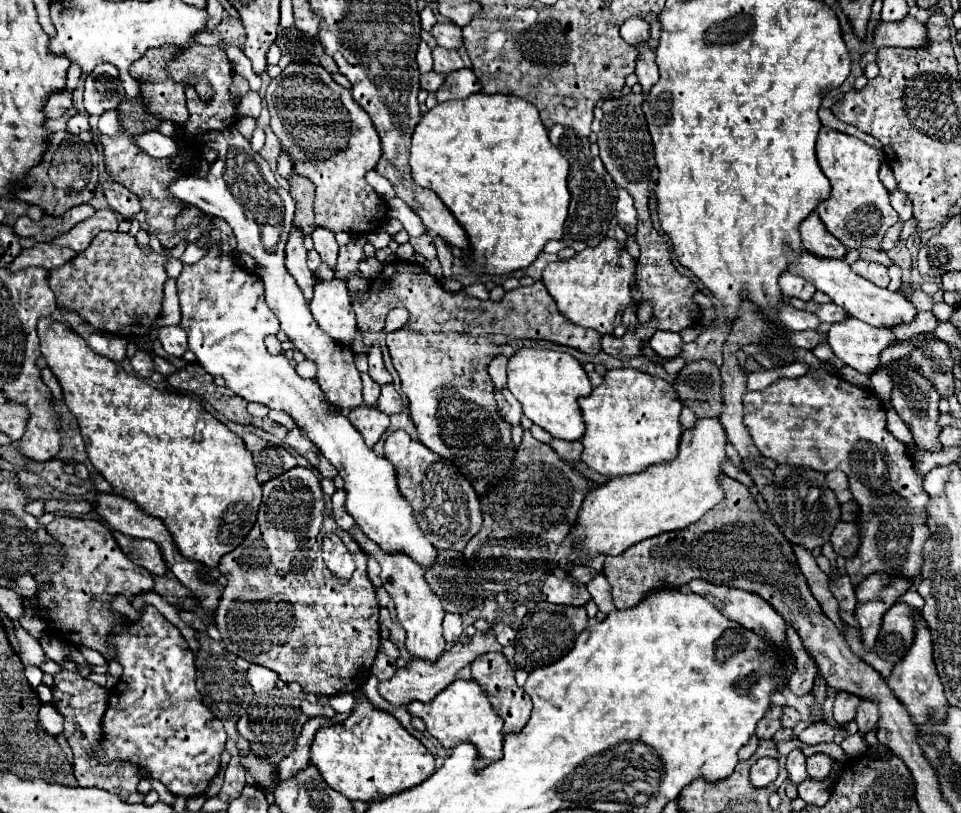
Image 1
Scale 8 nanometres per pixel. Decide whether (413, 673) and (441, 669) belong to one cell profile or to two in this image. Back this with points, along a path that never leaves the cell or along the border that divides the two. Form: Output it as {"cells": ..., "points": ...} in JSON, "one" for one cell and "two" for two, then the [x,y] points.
{"cells":"one","points":[[418,682]]}

